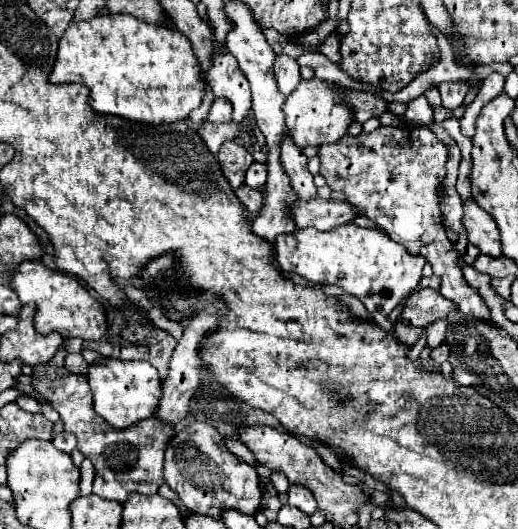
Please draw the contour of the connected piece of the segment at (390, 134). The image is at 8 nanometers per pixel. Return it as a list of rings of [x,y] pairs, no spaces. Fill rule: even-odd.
[[[380,126],[372,134],[346,134],[336,144],[320,146],[320,174],[332,190],[344,192],[348,202],[382,228],[394,242],[412,254],[422,254],[442,278],[440,294],[452,300],[460,312],[490,320],[488,306],[470,288],[458,266],[460,252],[446,238],[440,212],[440,184],[446,178],[446,146],[426,126],[386,128]]]

